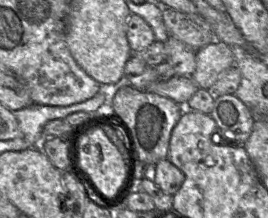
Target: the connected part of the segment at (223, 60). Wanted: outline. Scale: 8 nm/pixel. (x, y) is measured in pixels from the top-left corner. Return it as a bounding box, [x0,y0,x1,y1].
[191,41,236,90]

